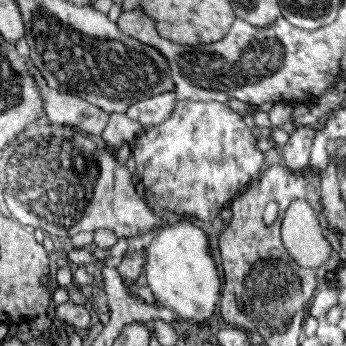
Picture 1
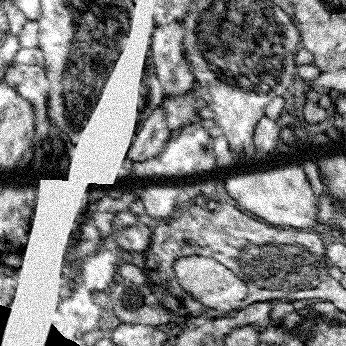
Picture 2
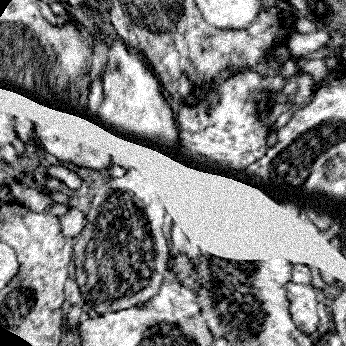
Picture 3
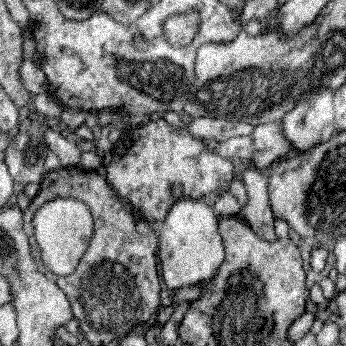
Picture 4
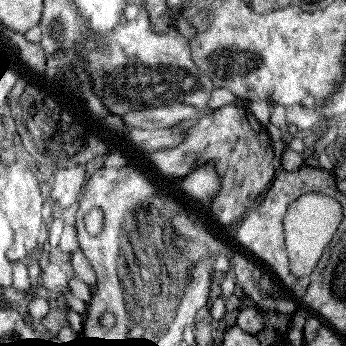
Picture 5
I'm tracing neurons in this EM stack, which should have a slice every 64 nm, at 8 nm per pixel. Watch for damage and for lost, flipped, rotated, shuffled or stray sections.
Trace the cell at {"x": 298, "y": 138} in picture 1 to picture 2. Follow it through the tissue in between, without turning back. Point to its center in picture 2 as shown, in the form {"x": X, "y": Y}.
{"x": 138, "y": 240}

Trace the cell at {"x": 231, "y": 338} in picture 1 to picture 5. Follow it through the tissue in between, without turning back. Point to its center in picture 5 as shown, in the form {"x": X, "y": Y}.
{"x": 250, "y": 320}

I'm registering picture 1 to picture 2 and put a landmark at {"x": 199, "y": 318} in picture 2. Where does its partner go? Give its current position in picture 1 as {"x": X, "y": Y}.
{"x": 344, "y": 234}

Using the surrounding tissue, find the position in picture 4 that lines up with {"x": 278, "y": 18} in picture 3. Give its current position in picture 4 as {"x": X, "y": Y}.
{"x": 58, "y": 183}

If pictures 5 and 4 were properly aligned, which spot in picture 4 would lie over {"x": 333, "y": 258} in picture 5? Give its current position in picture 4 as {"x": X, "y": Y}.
{"x": 35, "y": 256}

